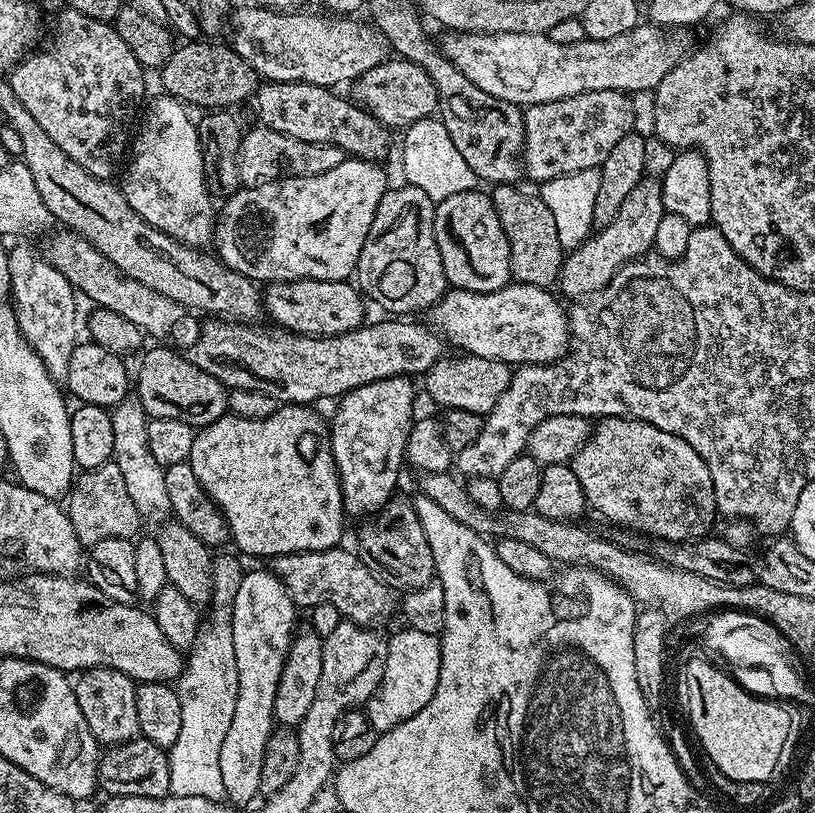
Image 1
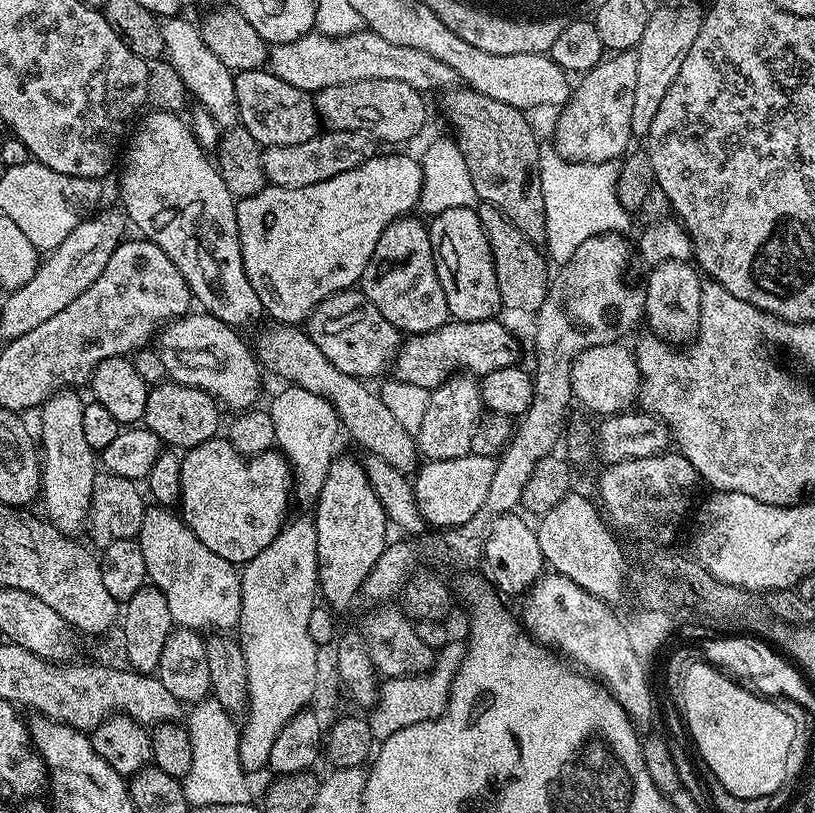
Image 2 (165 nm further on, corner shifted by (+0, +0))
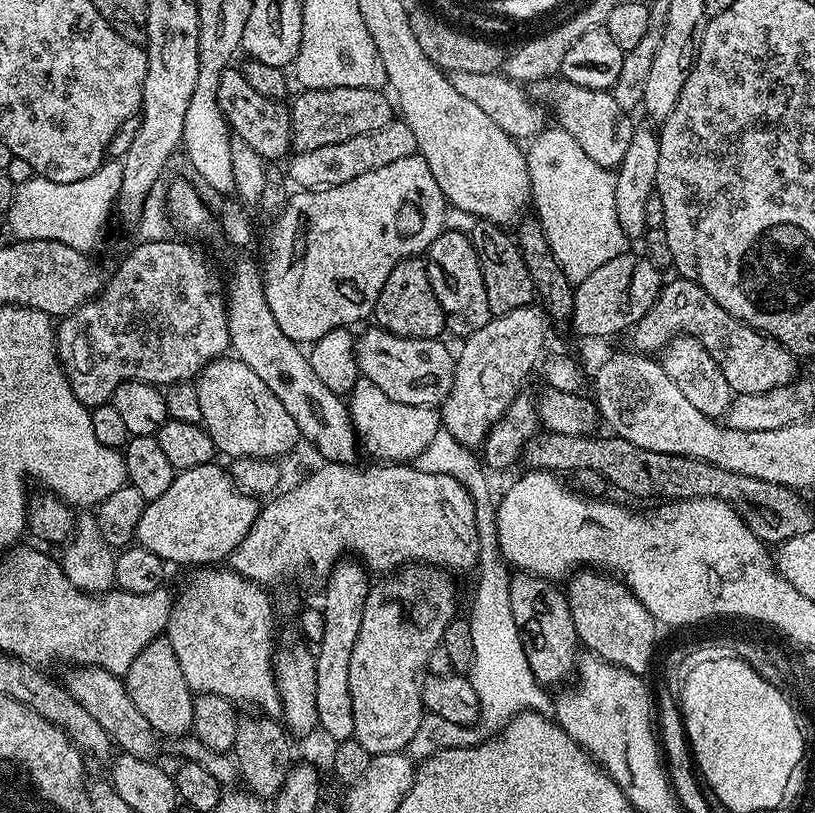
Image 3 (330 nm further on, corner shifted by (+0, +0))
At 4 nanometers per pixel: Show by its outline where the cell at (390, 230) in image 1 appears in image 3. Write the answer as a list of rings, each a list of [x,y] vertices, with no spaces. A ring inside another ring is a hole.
[[[423,259],[399,260],[390,270],[390,278],[386,278],[382,294],[378,294],[374,320],[396,336],[435,340],[445,335],[444,311],[438,306],[438,298],[434,298],[434,286],[430,286],[428,265]]]

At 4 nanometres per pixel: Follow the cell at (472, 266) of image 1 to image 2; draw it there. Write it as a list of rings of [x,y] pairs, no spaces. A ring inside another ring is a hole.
[[[476,208],[442,210],[441,213],[431,217],[428,233],[432,243],[432,257],[436,259],[438,282],[442,282],[442,290],[446,294],[449,317],[462,322],[482,322],[493,319],[497,315],[496,311],[501,311],[502,308],[498,294],[498,274],[494,270],[490,242],[486,238],[486,230],[480,221],[479,211]]]

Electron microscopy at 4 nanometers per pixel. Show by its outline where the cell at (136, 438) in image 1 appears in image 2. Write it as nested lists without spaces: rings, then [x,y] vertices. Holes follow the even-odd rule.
[[[149,507],[138,539],[142,558],[146,558],[148,580],[151,587],[166,594],[166,606],[170,606],[173,625],[197,630],[232,630],[239,625],[242,590],[237,565],[226,562],[226,558],[218,558],[210,546],[202,546],[175,511]]]

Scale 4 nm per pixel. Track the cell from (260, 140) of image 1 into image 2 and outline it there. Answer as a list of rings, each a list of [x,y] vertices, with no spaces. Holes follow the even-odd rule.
[[[321,131],[310,142],[298,142],[298,146],[270,146],[262,151],[262,170],[264,179],[269,185],[277,188],[297,188],[298,186],[314,186],[314,182],[326,182],[326,178],[335,178],[338,174],[346,174],[346,170],[354,170],[362,162],[371,160],[377,155],[377,141],[362,131]]]

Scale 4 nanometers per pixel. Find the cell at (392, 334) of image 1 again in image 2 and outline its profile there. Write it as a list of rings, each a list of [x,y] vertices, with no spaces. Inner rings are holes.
[[[496,318],[482,322],[452,320],[438,330],[409,335],[396,351],[395,379],[431,390],[460,373],[482,378],[494,370],[513,367],[519,361],[516,359],[520,356],[520,344],[508,333],[507,326],[498,321]]]

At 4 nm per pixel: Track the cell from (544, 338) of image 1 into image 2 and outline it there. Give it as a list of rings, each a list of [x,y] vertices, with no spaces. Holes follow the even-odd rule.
[[[623,343],[594,346],[582,350],[572,365],[572,395],[581,400],[592,412],[600,412],[601,417],[614,416],[637,403],[640,388],[640,371],[631,347],[623,348]]]

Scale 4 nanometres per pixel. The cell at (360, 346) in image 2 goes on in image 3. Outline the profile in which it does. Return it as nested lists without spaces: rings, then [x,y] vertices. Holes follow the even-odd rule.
[[[371,326],[354,340],[356,370],[363,379],[374,382],[386,398],[402,402],[406,406],[426,406],[436,408],[444,403],[450,394],[456,362],[454,352],[447,348],[443,339],[419,340],[396,336],[385,328]]]

